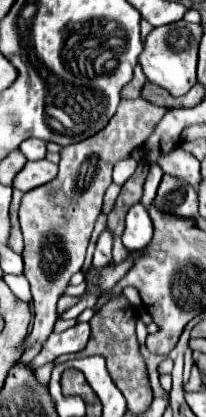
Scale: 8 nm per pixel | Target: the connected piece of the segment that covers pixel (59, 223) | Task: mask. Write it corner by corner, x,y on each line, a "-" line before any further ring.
142,97
122,99
108,127
88,137
86,141
68,145
60,151
60,173
54,181
24,195
18,218
24,240
24,275
32,285
34,297
34,325
30,335
20,345
20,353
26,353
34,343
44,345
48,341
48,335
52,333
58,319
56,301
68,287
70,277
84,265
88,239
96,217
100,215
104,191
112,183
114,163
140,147
166,111
166,107
158,107

